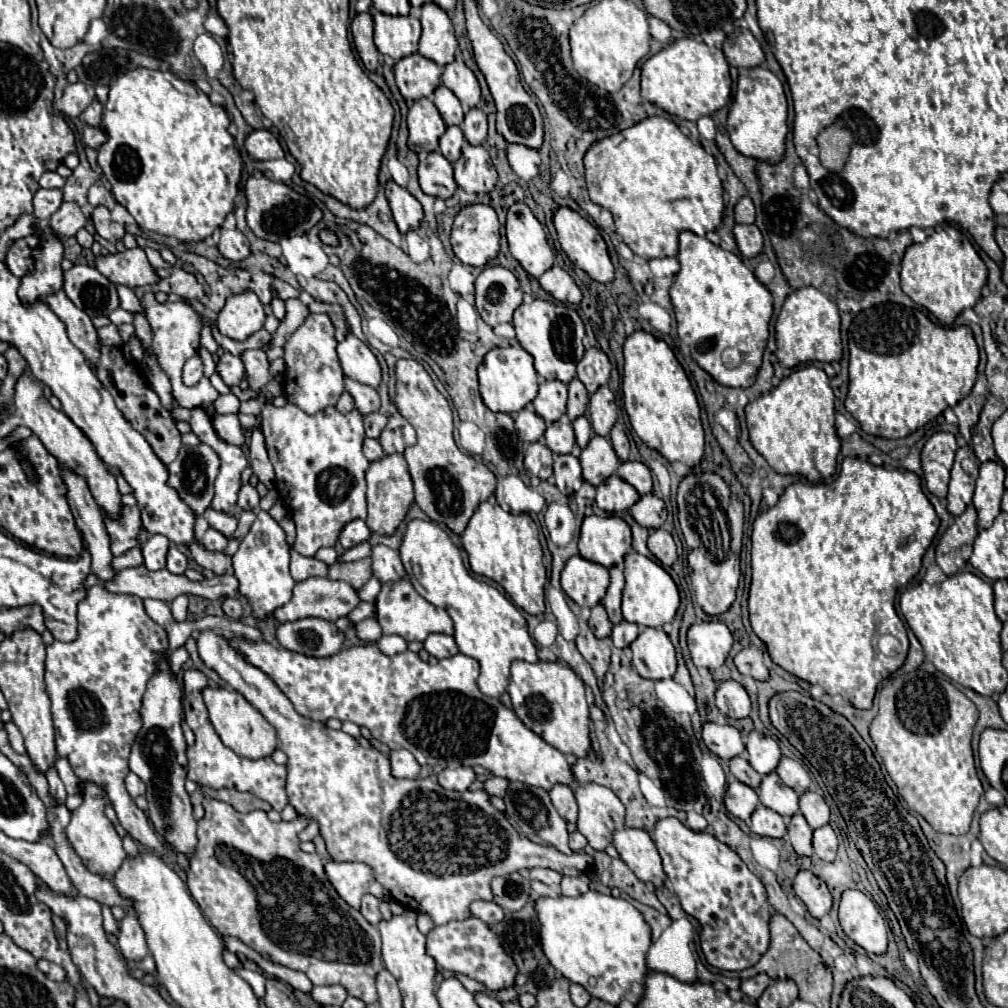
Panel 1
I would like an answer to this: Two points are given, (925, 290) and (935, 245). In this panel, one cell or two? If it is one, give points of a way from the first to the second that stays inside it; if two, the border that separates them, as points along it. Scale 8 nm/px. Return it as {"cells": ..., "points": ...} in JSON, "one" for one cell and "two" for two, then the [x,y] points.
{"cells":"one","points":[[930,267]]}

